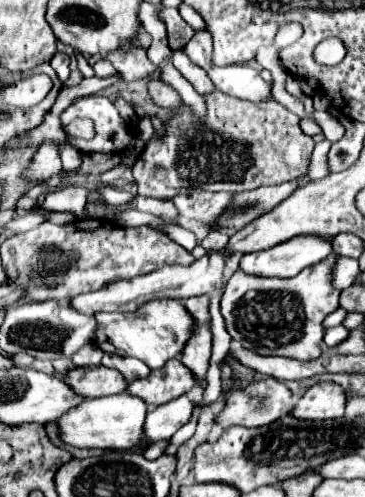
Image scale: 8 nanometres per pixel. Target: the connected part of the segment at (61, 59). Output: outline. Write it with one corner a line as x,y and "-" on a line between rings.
56,52
54,58
50,60
50,64
52,64
52,68
56,70
58,78
60,78
62,82
66,82
68,76
70,76
70,68
68,68
68,66
70,66
70,56
64,54
64,52

